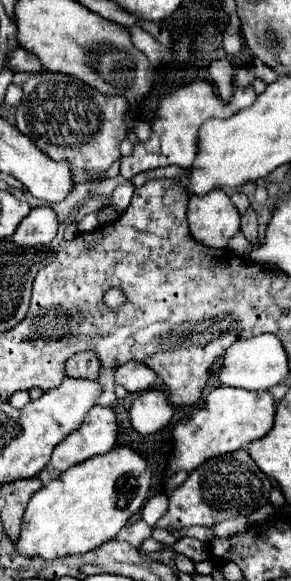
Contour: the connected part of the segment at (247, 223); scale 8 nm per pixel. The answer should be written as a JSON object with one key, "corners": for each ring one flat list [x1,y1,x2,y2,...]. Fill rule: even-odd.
{"corners":[[252,206,242,214,242,232,248,240,256,242,256,238,258,238,258,220,256,220,256,212,254,212]]}

